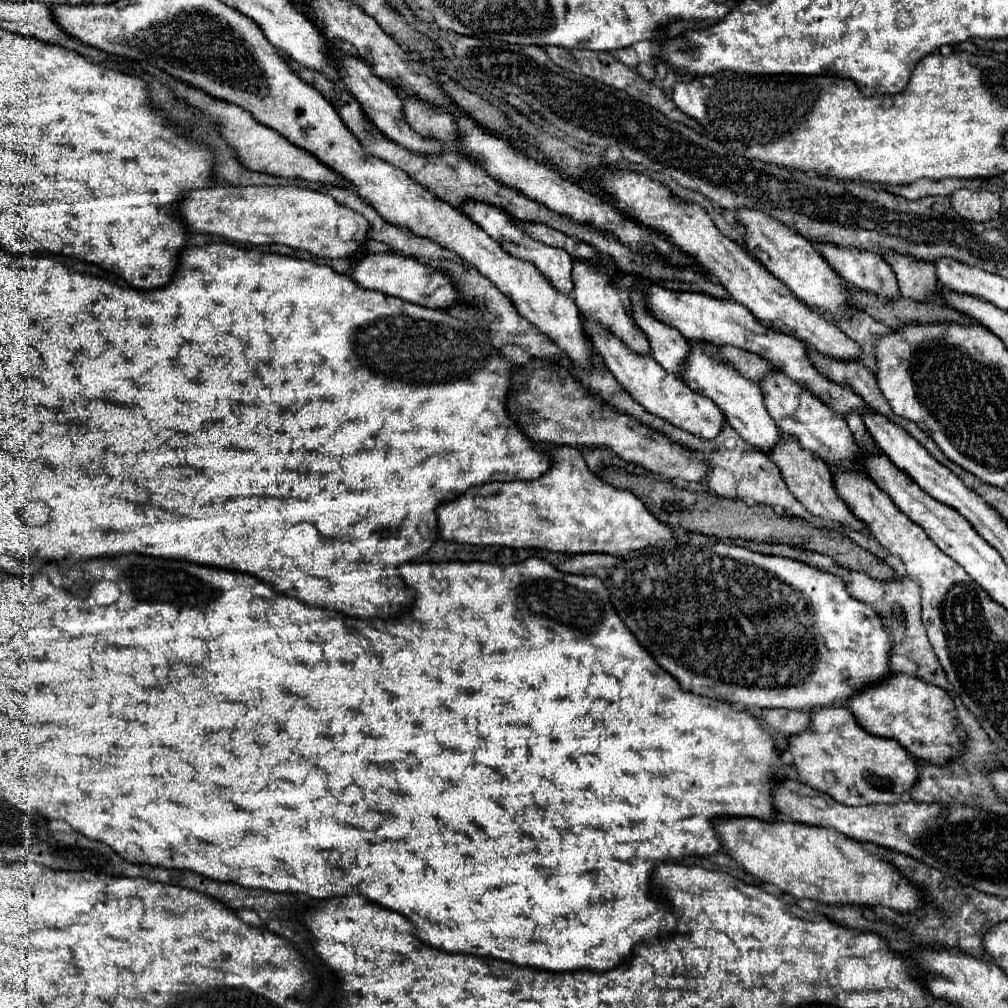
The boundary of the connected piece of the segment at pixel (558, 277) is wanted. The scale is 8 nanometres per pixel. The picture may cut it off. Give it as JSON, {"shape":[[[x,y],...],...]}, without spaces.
{"shape":[[[467,202],[467,204],[461,204],[461,210],[463,210],[467,216],[471,216],[471,220],[473,220],[475,224],[479,224],[493,240],[497,240],[505,252],[509,252],[511,256],[515,256],[515,258],[519,258],[519,260],[531,262],[559,292],[563,292],[563,294],[567,294],[567,296],[573,294],[573,276],[571,276],[571,272],[573,272],[573,260],[567,256],[567,252],[563,252],[561,248],[545,246],[543,242],[537,242],[537,240],[533,240],[533,238],[527,238],[527,234],[519,232],[519,230],[511,224],[511,220],[507,218],[507,214],[505,214],[501,208],[497,208],[497,206],[479,204],[479,202]]]}

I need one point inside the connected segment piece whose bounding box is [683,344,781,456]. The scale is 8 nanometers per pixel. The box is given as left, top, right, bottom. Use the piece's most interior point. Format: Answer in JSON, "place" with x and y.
{"place":[742,402]}

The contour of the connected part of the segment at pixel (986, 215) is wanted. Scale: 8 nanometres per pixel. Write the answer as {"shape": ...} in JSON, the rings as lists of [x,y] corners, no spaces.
{"shape":[[[957,190],[951,194],[953,210],[971,222],[989,222],[1001,206],[997,194],[989,190]]]}

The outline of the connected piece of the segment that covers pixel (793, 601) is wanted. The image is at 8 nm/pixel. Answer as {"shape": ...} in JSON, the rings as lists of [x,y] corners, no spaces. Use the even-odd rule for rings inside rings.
{"shape":[[[725,542],[653,546],[651,552],[649,550],[639,552],[635,554],[635,558],[627,558],[619,564],[615,574],[609,578],[609,592],[611,592],[611,602],[615,610],[619,612],[621,620],[625,620],[623,624],[639,638],[639,644],[653,656],[653,660],[663,670],[667,670],[681,684],[683,690],[695,692],[699,696],[719,698],[723,702],[741,704],[745,708],[791,708],[791,710],[807,712],[807,710],[831,706],[839,700],[847,700],[849,696],[853,696],[855,690],[891,674],[887,666],[891,640],[879,614],[871,606],[851,598],[841,578],[829,572],[823,572],[819,568],[813,568],[809,564],[803,564],[799,560],[791,560],[783,556],[767,556],[767,554],[759,554],[749,548],[741,548],[741,546],[733,546]]]}

